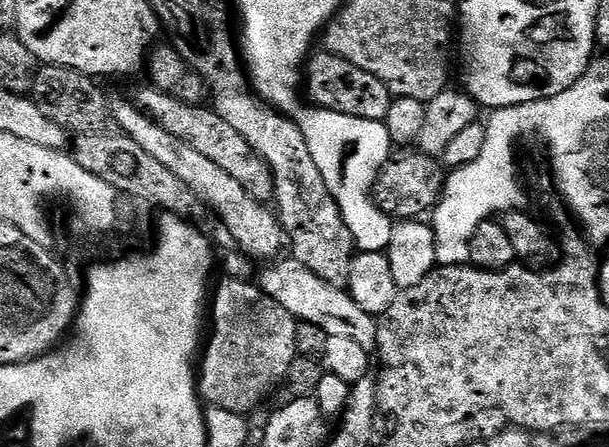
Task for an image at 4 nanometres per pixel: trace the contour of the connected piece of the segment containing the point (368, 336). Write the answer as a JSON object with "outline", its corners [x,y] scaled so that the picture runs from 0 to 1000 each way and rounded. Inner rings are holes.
{"outline":[[[453,579],[424,602],[425,647],[435,658],[442,658],[442,667],[448,667],[448,676],[461,676],[461,685],[468,685],[468,694],[475,694],[475,702],[481,702],[486,718],[527,729],[527,738],[534,738],[537,754],[575,756],[578,765],[599,774],[599,783],[606,790],[614,790],[621,781],[621,714],[599,702],[599,694],[593,694],[593,685],[586,685],[586,676],[580,676],[580,667],[568,644],[540,640],[540,631],[534,631],[534,622],[521,622],[521,613],[514,613],[514,604],[494,595],[494,586],[488,579],[465,579]]]}

